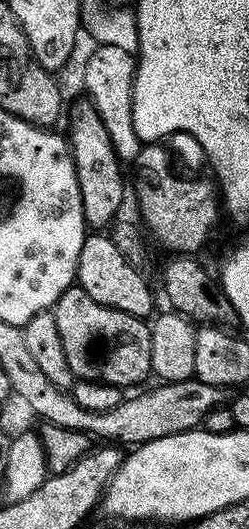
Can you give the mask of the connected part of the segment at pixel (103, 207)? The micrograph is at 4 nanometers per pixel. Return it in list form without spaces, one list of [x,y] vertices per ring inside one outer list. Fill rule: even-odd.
[[[91,100],[77,101],[70,109],[68,106],[67,121],[68,117],[67,140],[79,179],[85,224],[93,231],[108,230],[121,213],[119,211],[125,201],[125,189],[127,193],[127,177],[121,174],[122,162],[118,160],[111,135],[108,134],[107,127],[104,126],[103,119],[100,118],[99,111]]]

